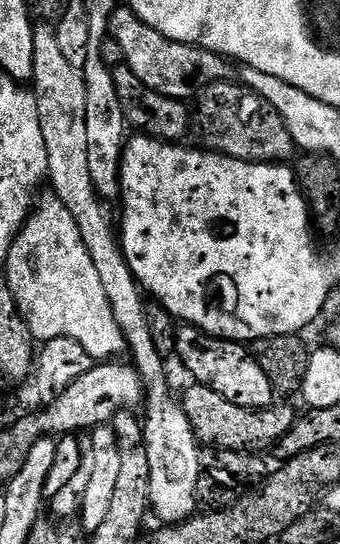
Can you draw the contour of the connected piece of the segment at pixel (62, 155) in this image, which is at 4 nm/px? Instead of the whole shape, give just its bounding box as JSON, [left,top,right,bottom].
[30,21,202,525]

